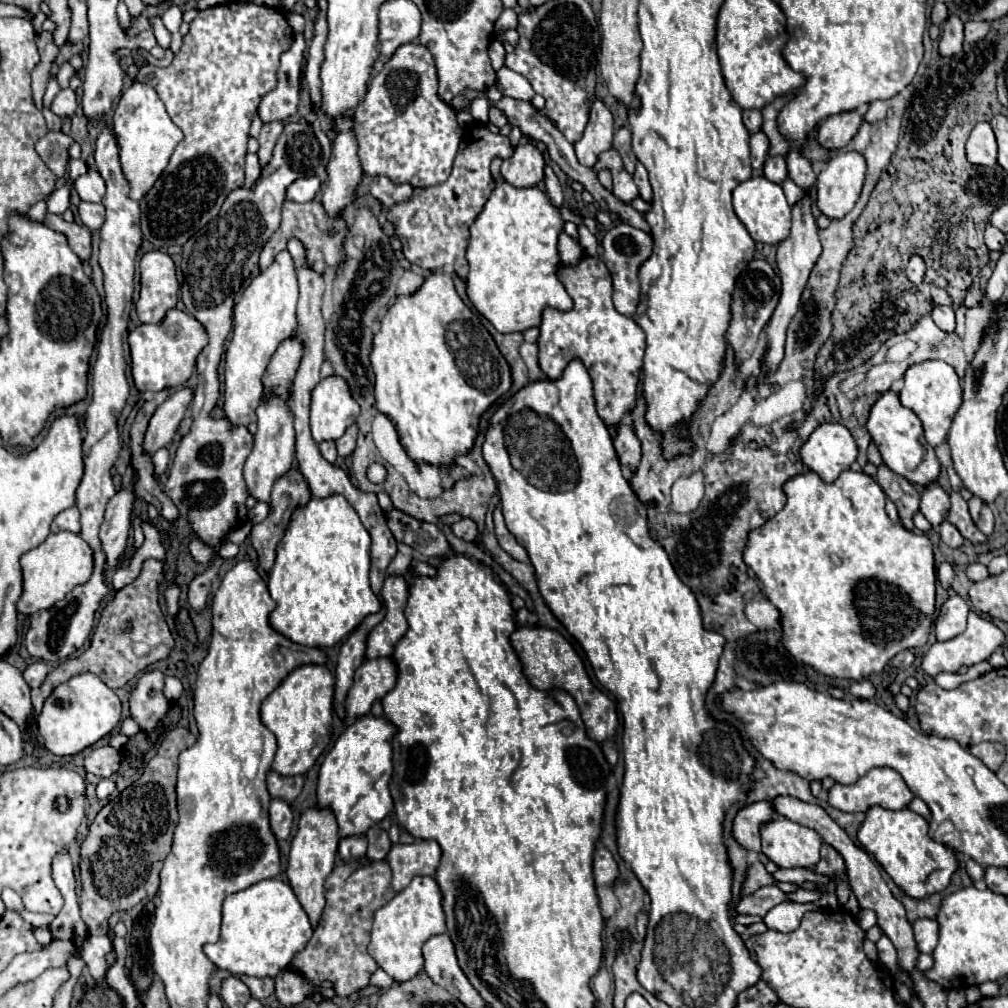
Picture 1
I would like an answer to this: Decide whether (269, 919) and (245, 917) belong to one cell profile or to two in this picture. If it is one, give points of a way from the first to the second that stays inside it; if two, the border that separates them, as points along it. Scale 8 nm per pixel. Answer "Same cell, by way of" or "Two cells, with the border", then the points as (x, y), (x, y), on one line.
Same cell, by way of (254, 922)

